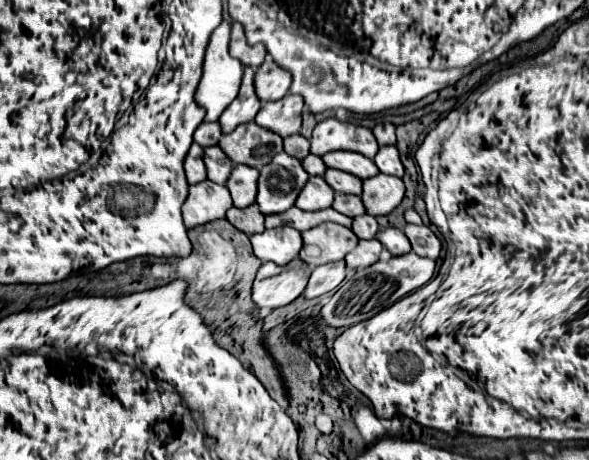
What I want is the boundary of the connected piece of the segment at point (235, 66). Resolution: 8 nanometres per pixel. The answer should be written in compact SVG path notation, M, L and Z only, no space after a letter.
M221 21L221 25L213 31L211 41L207 45L205 53L205 63L203 63L203 77L195 93L195 101L205 107L207 115L205 121L217 121L221 113L227 109L227 105L237 97L239 85L241 85L241 75L243 75L243 65L237 63L235 57L229 55L229 35L231 35L231 23Z

